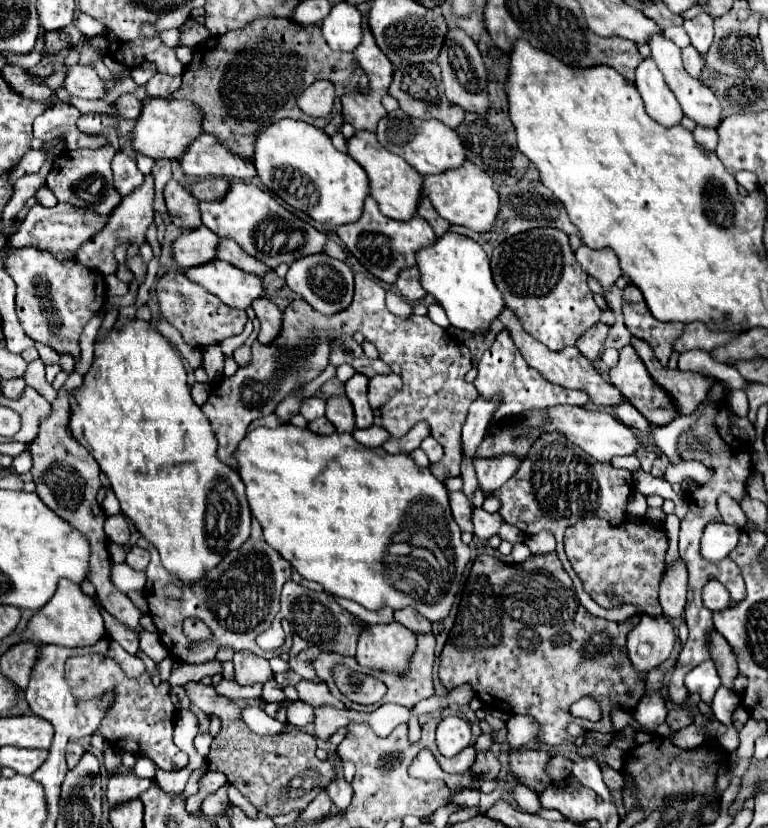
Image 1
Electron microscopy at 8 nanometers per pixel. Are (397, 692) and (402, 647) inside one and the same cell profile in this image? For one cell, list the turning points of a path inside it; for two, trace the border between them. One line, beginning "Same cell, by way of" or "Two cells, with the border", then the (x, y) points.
Two cells, with the border (368, 669), (385, 671), (387, 672), (387, 674), (394, 674), (401, 677), (407, 676), (412, 657), (415, 655), (416, 652), (417, 636)

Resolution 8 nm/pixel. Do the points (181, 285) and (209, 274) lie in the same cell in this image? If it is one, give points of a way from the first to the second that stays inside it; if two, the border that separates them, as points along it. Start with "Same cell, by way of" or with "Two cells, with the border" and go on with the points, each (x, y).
Two cells, with the border (185, 270), (186, 275), (194, 283), (205, 287), (210, 293), (216, 295), (221, 302), (228, 305), (228, 307), (246, 310)

